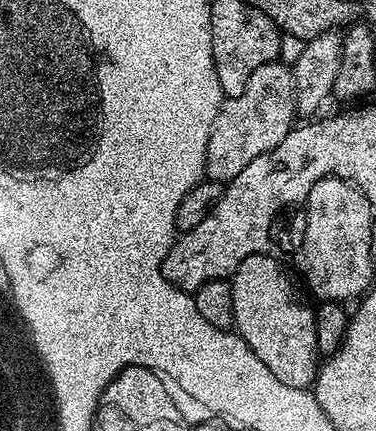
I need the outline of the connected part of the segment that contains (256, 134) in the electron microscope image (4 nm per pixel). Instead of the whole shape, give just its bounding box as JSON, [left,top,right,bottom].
[204,61,296,185]

